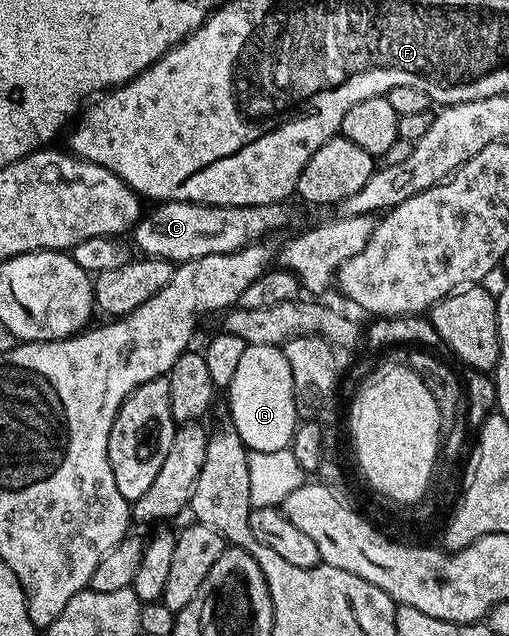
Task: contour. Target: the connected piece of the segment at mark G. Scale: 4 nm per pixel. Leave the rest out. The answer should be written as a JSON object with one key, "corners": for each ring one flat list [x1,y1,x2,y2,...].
{"corners":[[277,345,245,347,238,370,226,389,228,408,232,411,231,427,240,435,244,447,253,452,282,450,292,443,298,417,294,406,294,390,290,366]]}

